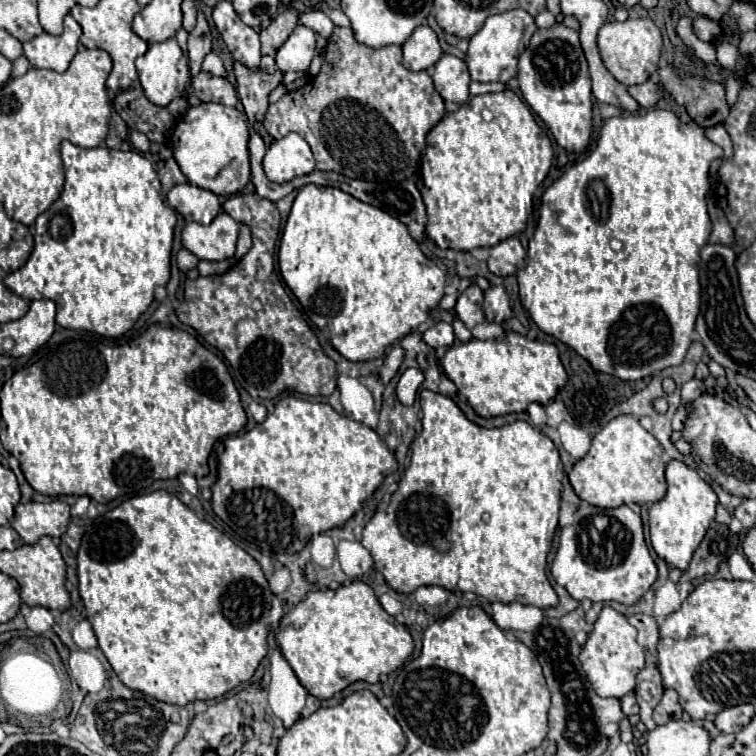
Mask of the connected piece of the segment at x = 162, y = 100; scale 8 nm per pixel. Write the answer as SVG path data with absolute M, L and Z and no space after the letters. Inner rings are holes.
M169 38L169 40L159 42L159 44L151 44L149 50L143 56L139 56L137 72L139 72L139 80L141 80L145 96L157 106L167 106L173 98L185 94L189 84L191 84L187 56L181 52L175 38Z

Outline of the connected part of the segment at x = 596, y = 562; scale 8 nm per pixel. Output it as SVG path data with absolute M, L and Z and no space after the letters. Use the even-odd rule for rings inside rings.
M585 504L577 508L573 524L561 528L559 548L551 564L551 576L579 602L587 598L591 602L615 600L625 606L637 604L657 580L657 566L643 538L641 516L629 506L601 510L597 506ZM599 514L607 518L603 532L599 532L593 524L593 518Z

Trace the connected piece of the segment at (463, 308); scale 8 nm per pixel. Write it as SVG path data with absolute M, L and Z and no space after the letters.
M471 286L459 296L459 300L455 304L455 314L469 330L485 320L485 314L483 314L483 292L481 292L479 286Z

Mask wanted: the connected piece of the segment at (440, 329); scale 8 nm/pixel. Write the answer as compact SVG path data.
M437 322L435 326L431 326L423 332L423 340L433 348L443 348L443 346L449 348L455 342L453 326L447 324L447 322Z

